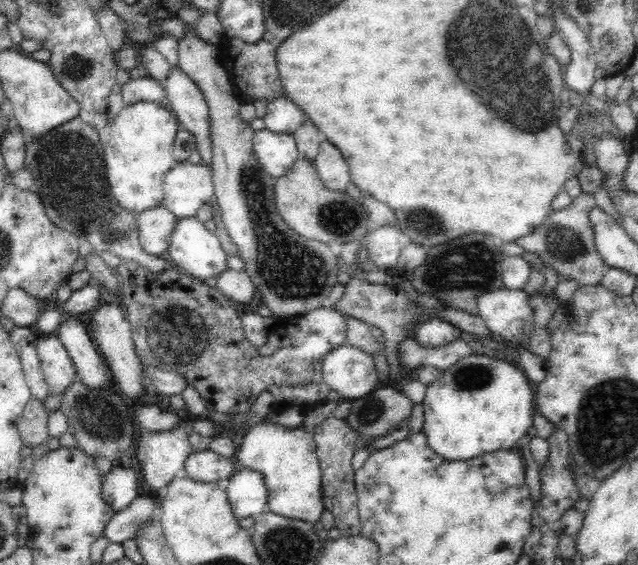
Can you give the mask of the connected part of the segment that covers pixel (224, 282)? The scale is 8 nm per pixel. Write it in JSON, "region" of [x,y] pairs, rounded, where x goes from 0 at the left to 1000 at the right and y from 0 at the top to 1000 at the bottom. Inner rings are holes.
{"region":[[[354,478],[337,490],[331,499],[348,522],[361,533],[376,535],[376,538],[392,538],[401,524],[401,506],[393,499],[392,488],[382,480]]]}

